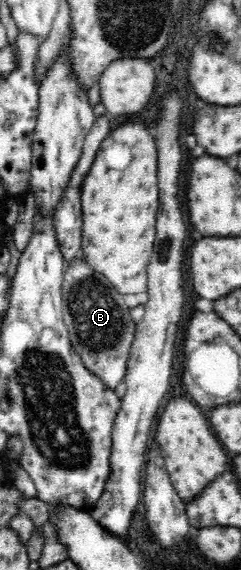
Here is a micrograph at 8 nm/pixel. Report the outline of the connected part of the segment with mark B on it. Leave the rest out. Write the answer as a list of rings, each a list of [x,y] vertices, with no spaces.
[[[83,256],[71,259],[63,275],[63,318],[72,346],[86,367],[116,388],[125,379],[137,323],[130,317],[124,296]]]

